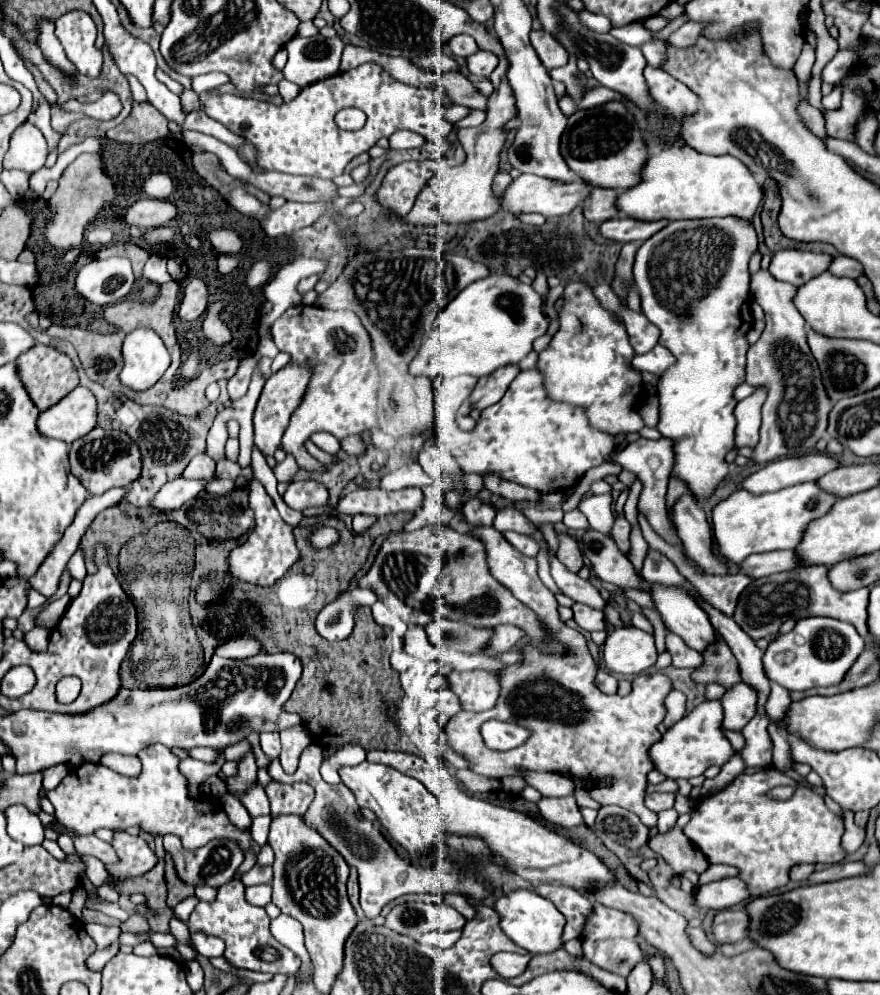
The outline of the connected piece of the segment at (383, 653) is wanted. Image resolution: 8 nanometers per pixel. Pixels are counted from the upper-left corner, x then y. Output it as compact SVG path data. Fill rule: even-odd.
M372 615L358 617L366 621L356 619L356 631L346 641L328 643L326 639L316 639L316 635L308 635L312 643L300 643L300 649L296 651L296 639L292 639L292 647L288 647L288 651L302 661L304 671L302 681L296 685L296 695L284 703L284 711L302 715L304 725L310 729L314 745L318 747L340 747L344 743L358 741L368 751L414 751L407 736L382 711L383 705L398 703L402 697L398 673L390 667L388 661L390 651L386 631L372 621ZM380 699L384 699L384 703L378 703ZM360 709L364 709L364 713Z

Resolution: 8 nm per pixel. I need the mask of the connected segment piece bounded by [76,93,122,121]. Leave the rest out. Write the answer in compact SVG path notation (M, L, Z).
M104 93L96 103L88 103L88 105L78 103L76 111L92 115L92 117L96 117L100 121L108 121L108 119L114 119L120 113L120 109L122 109L122 103L120 103L118 95Z

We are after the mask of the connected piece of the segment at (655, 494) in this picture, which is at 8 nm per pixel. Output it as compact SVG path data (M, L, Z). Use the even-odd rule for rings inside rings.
M660 437L656 441L652 439L638 439L630 445L626 445L616 457L616 463L620 463L626 471L632 471L640 483L642 483L642 493L638 497L638 511L646 517L646 521L650 523L650 527L670 545L678 545L684 551L684 545L676 533L676 527L672 525L670 517L668 517L668 507L666 507L666 487L668 487L668 479L674 467L674 443L668 437Z

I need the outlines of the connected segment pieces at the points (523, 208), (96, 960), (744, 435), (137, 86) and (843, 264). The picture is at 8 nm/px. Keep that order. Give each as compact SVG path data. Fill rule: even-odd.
M520 175L498 197L498 211L510 213L512 217L518 217L522 213L540 213L544 217L566 215L576 205L580 205L584 201L584 197L588 197L588 191L590 191L590 187L586 183L578 183L576 177L572 179L572 183L560 183L560 181L544 179L538 175Z
M116 941L116 943L112 943L110 947L106 947L104 951L94 951L86 963L88 963L90 969L100 971L100 969L102 969L102 967L104 967L104 965L106 965L118 951L120 951L120 943Z
M756 387L756 391L742 399L736 409L734 409L734 415L736 415L736 447L756 447L758 445L758 431L760 431L760 425L762 425L762 405L766 401L766 389L764 387Z
M126 75L126 79L130 84L133 98L139 103L147 102L146 91L138 79L134 75Z
M844 255L834 257L832 263L830 263L830 267L828 267L828 271L830 271L832 275L836 275L836 277L852 277L852 279L856 279L858 275L862 275L860 263L858 263L856 259L844 257Z

